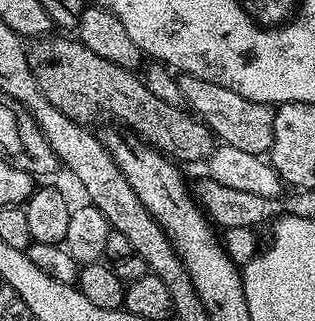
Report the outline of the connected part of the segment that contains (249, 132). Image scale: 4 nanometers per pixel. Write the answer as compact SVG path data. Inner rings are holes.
M179 74L177 83L189 110L210 128L215 140L232 149L240 149L243 153L265 156L269 152L274 136L275 113L271 104L248 101L248 97L232 93L232 89L224 89L224 85L212 85L212 81L204 81L204 77Z

